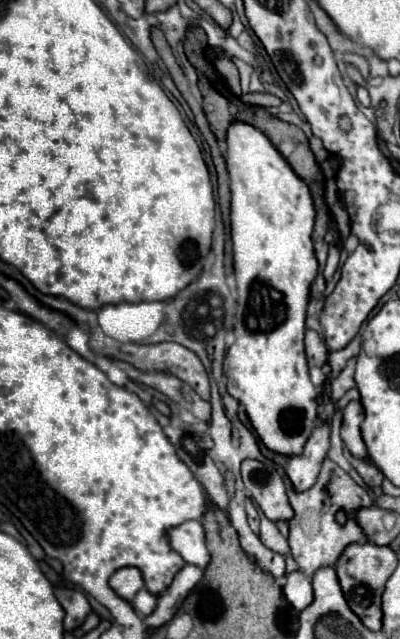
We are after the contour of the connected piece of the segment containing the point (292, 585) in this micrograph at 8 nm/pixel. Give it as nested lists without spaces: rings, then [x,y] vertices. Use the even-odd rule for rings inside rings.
[[[292,572],[286,576],[286,584],[284,584],[284,596],[286,600],[298,610],[302,612],[304,608],[308,608],[314,600],[314,588],[312,588],[312,580],[308,576],[304,576],[302,572]]]

